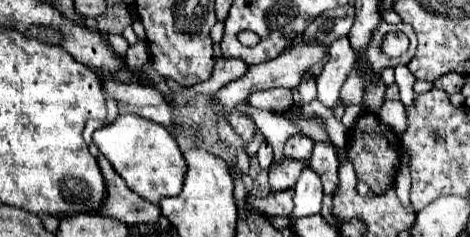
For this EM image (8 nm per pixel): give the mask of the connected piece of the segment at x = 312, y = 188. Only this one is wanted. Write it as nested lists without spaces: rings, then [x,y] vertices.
[[[305,166],[295,184],[295,208],[293,208],[291,218],[319,214],[321,200],[323,200],[321,178],[317,172],[313,172],[309,166]]]

